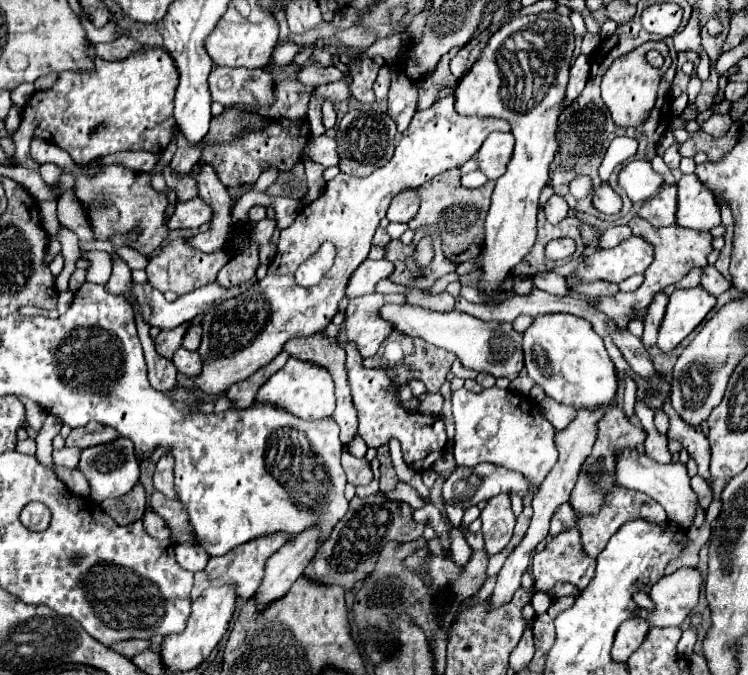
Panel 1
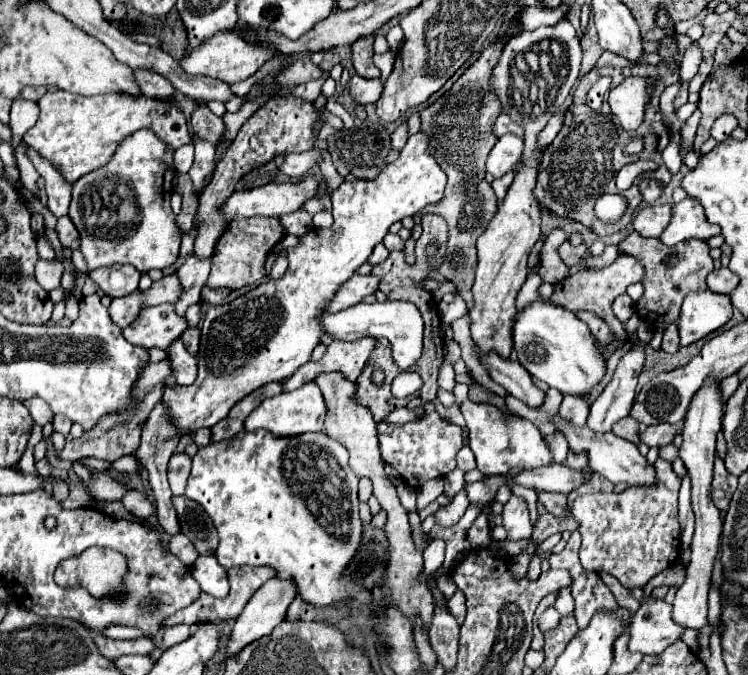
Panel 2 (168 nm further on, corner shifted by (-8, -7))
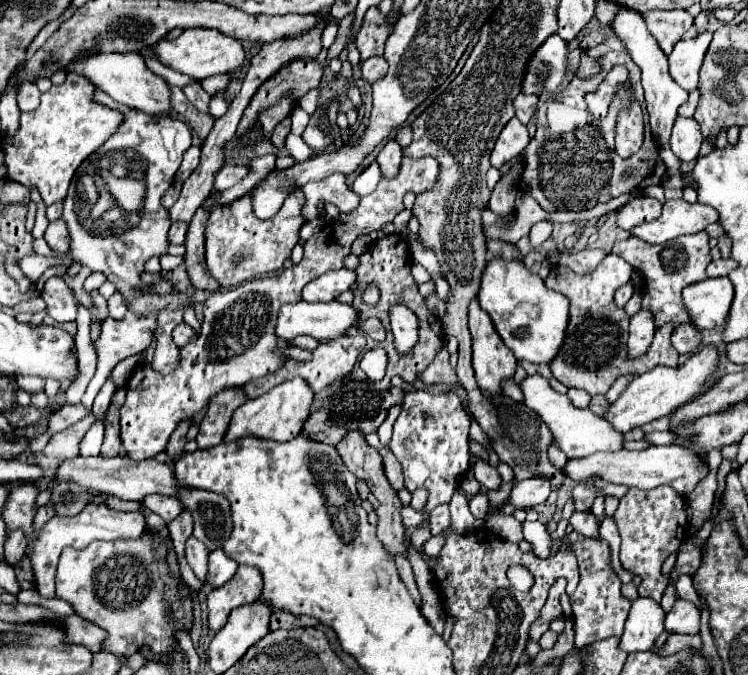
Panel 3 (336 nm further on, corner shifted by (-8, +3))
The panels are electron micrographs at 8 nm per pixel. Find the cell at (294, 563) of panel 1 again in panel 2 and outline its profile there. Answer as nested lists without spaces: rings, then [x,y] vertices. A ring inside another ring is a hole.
[[[274,577],[268,583],[264,583],[252,595],[252,599],[246,603],[242,615],[236,619],[236,623],[232,627],[232,633],[230,633],[230,643],[226,647],[226,657],[234,657],[234,655],[238,655],[238,651],[242,651],[244,645],[248,645],[248,643],[264,637],[264,635],[270,635],[272,629],[280,621],[284,621],[286,609],[294,601],[294,597],[296,597],[296,585],[292,585],[292,581],[280,581],[278,577]]]

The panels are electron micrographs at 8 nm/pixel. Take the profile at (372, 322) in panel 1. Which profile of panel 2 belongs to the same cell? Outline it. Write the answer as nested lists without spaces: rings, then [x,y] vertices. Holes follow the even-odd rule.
[[[364,337],[364,339],[352,341],[352,343],[332,341],[328,345],[324,357],[318,363],[308,361],[304,367],[300,367],[300,371],[296,371],[296,375],[292,375],[290,379],[286,379],[282,383],[282,391],[294,391],[294,389],[302,387],[304,383],[314,381],[320,373],[340,373],[348,381],[356,381],[356,377],[362,373],[366,359],[370,357],[374,345],[376,343],[372,337]]]

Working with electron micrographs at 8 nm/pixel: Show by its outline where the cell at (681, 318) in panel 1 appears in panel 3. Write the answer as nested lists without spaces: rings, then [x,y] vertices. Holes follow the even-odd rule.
[[[728,277],[692,283],[682,289],[682,301],[696,329],[724,325],[732,303],[732,283]]]

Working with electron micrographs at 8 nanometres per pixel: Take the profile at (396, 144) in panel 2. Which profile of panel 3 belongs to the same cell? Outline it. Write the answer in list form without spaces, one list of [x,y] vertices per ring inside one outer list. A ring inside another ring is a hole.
[[[388,139],[386,145],[382,147],[382,151],[378,153],[376,157],[380,169],[382,169],[382,175],[386,177],[394,177],[396,169],[400,167],[400,161],[402,161],[402,147],[396,139]]]

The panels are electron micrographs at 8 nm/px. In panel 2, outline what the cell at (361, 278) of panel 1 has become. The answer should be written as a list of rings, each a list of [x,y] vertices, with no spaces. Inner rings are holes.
[[[354,275],[352,279],[348,279],[348,283],[338,287],[332,303],[328,303],[328,313],[336,313],[346,307],[352,307],[352,305],[360,303],[366,295],[374,293],[376,289],[378,289],[378,277]]]

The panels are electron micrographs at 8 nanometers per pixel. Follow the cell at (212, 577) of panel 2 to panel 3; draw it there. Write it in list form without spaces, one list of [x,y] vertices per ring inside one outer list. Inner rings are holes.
[[[214,549],[208,555],[208,575],[206,575],[206,583],[212,587],[220,587],[224,585],[234,573],[236,573],[238,563],[232,561],[230,557],[224,555],[222,549]]]

